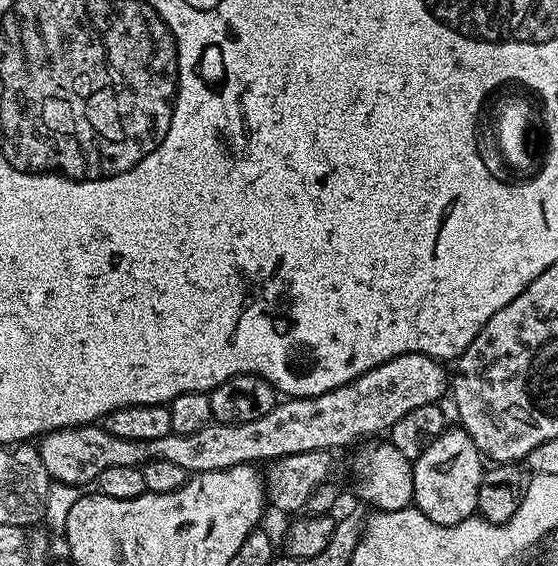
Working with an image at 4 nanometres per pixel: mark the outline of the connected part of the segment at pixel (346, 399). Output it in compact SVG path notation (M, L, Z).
M406 353L402 357L394 357L366 373L362 373L353 383L342 385L330 393L322 393L318 397L305 399L285 398L277 402L266 417L258 417L258 421L245 423L218 423L206 425L206 429L198 429L198 433L189 435L167 435L154 437L154 441L126 441L122 437L114 437L106 433L103 426L89 425L87 427L63 427L57 431L43 436L39 440L38 450L42 457L42 465L46 465L49 480L57 483L83 488L84 483L95 484L102 473L102 469L111 469L114 465L130 465L140 467L152 461L170 461L170 465L178 465L189 476L210 473L211 471L225 471L243 463L249 465L259 464L259 459L271 461L284 458L290 454L310 453L311 451L329 451L334 447L348 447L367 435L380 437L387 432L410 409L419 409L422 405L440 403L450 391L450 371L443 362L422 353Z

